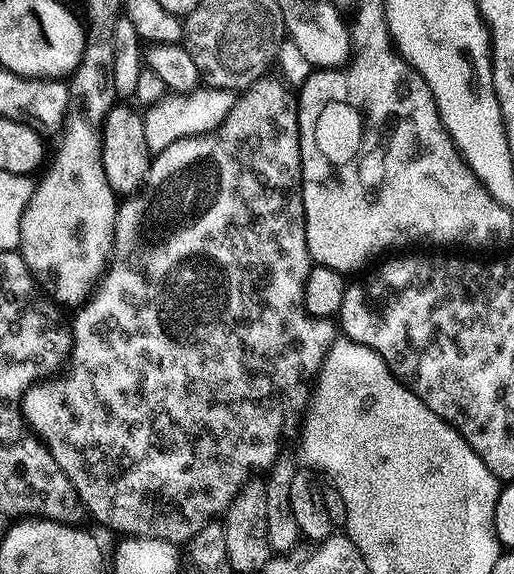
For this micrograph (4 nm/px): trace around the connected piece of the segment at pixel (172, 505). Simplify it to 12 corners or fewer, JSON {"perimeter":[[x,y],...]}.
{"perimeter":[[293,90],[151,158],[32,431],[180,547],[281,455],[304,306]]}

